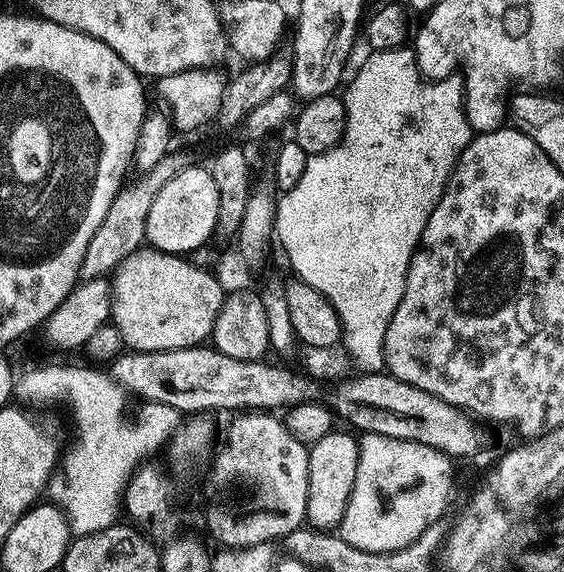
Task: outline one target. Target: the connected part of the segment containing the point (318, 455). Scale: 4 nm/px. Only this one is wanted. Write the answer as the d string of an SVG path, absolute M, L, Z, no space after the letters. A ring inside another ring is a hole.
M333 430L308 448L308 515L307 523L316 530L339 529L354 490L360 446L351 431Z

